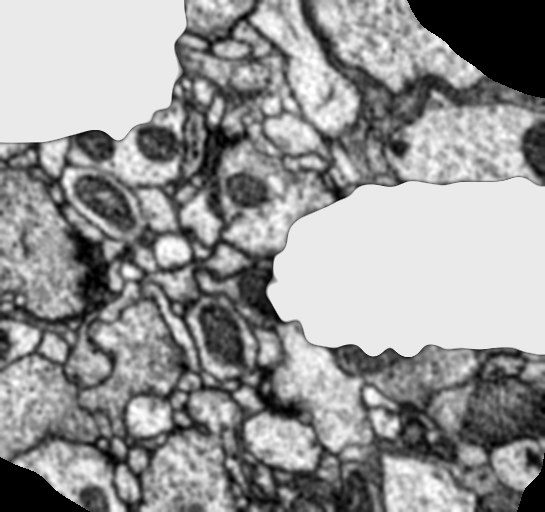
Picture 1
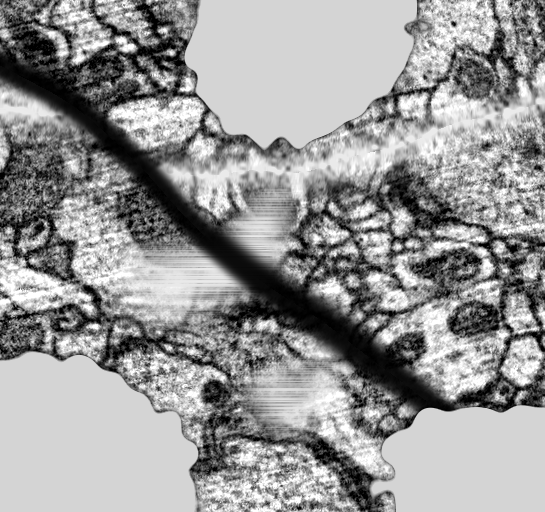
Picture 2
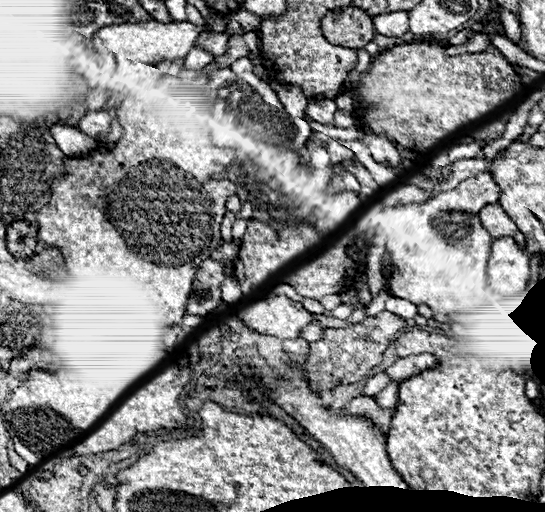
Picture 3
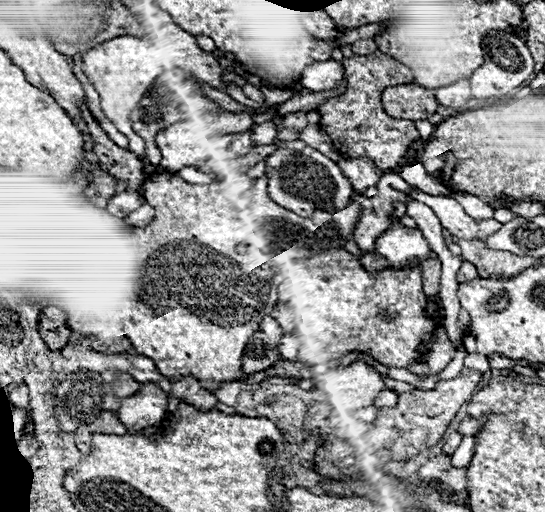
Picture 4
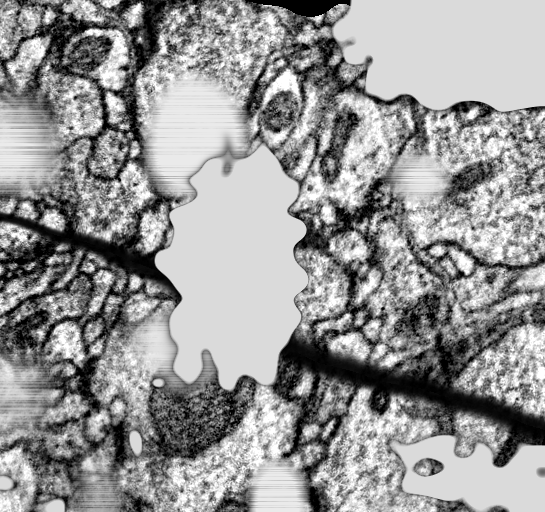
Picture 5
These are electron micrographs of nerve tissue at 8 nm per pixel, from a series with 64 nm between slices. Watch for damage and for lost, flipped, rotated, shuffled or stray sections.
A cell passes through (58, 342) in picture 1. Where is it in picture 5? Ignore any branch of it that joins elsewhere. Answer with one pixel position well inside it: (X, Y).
(116, 109)

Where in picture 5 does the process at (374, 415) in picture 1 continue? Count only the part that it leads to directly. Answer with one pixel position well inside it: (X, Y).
(98, 423)

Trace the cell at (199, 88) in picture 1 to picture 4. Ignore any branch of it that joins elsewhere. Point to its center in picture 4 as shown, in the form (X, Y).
(421, 418)

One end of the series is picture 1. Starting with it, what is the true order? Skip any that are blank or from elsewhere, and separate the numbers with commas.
1, 2, 3, 4, 5

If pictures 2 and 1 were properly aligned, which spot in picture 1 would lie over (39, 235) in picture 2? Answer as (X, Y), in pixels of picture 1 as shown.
(497, 364)

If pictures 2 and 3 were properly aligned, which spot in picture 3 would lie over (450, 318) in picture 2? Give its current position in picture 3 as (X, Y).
(429, 219)

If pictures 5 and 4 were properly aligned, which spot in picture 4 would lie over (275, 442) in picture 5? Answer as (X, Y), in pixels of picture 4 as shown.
(202, 361)

